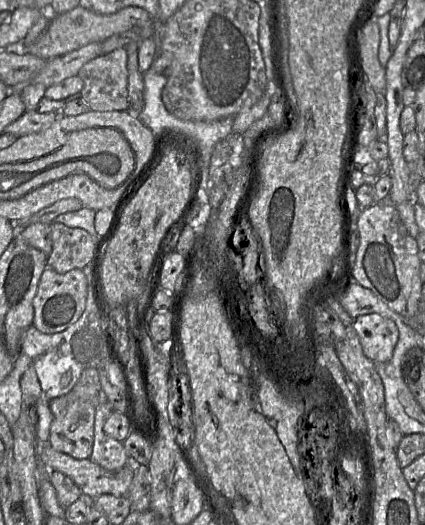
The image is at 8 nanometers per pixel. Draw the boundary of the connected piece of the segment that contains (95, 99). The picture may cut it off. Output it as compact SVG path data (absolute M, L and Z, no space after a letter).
M125 47L100 55L78 71L83 80L80 97L93 111L129 108L127 51Z

